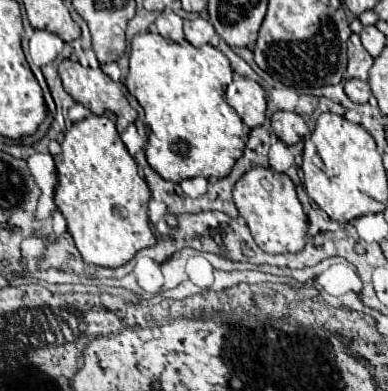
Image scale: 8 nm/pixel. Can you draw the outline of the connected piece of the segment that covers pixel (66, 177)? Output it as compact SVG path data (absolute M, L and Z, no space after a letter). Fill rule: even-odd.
M110 114L90 116L90 118L76 122L76 126L66 130L64 140L60 142L60 148L62 152L54 156L56 170L58 170L54 202L58 210L62 212L62 216L66 218L68 232L72 234L76 248L80 250L84 262L94 264L94 266L116 268L132 260L138 250L152 246L156 240L150 228L150 220L148 220L150 190L144 178L138 176L138 166L134 158L128 154L124 142L120 140L120 134L116 132L116 124L112 116Z

